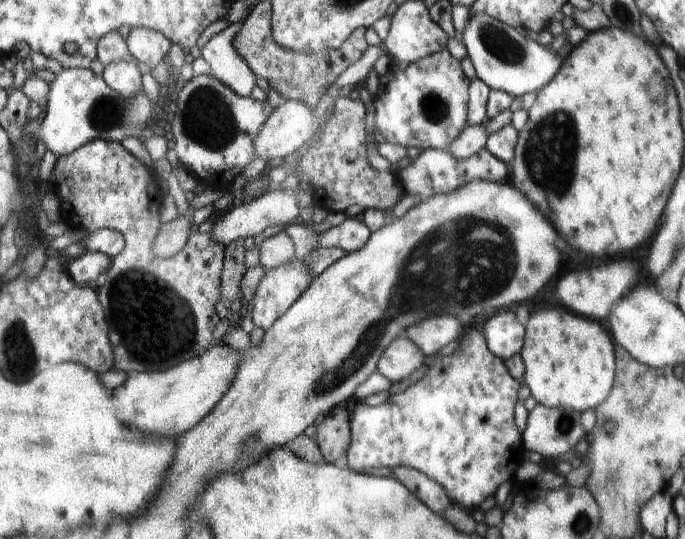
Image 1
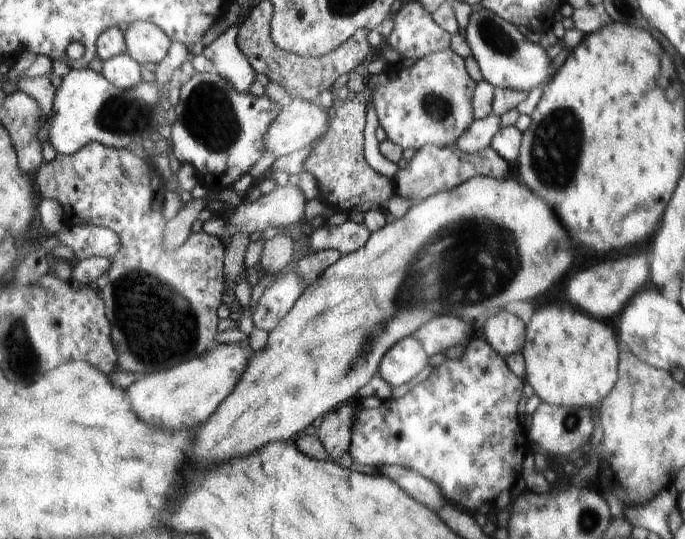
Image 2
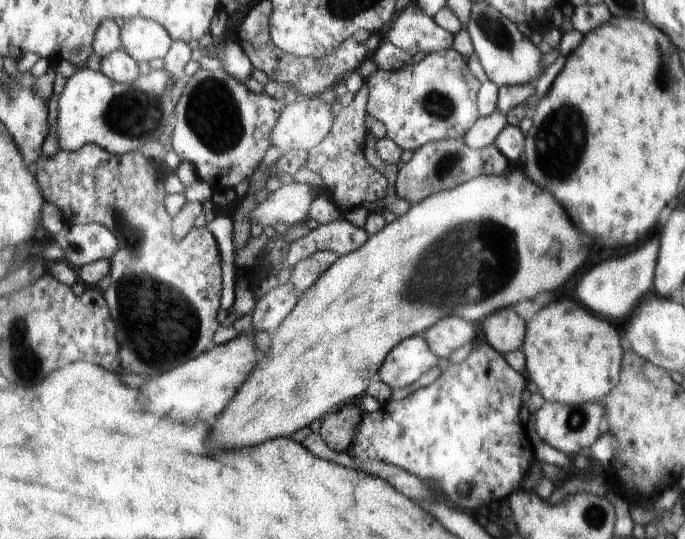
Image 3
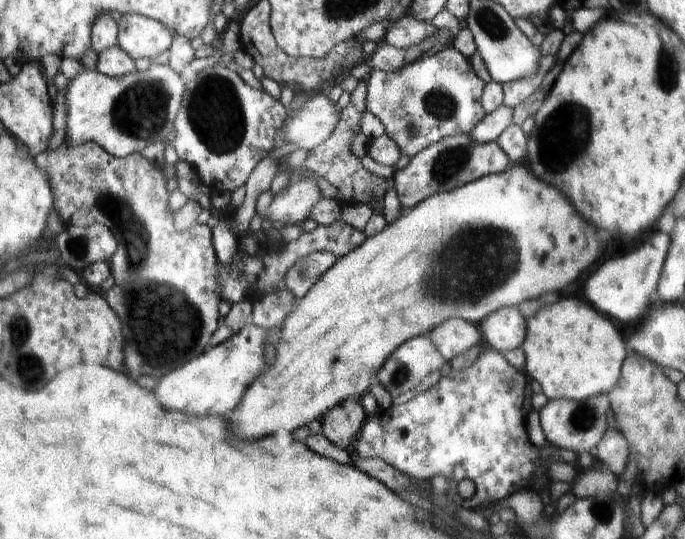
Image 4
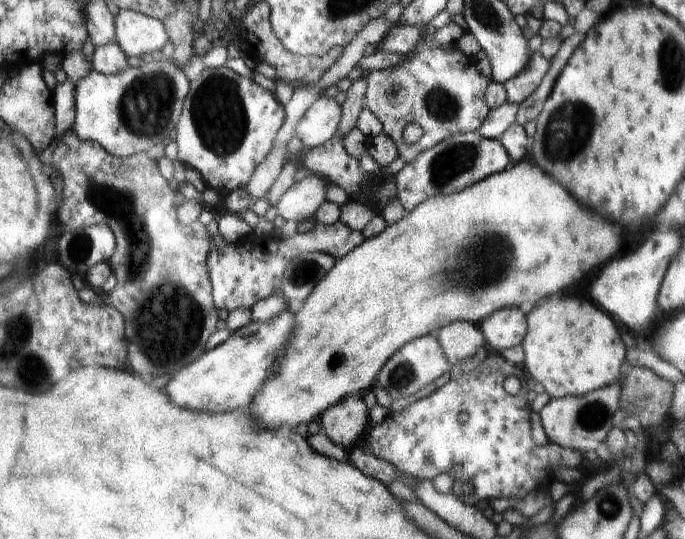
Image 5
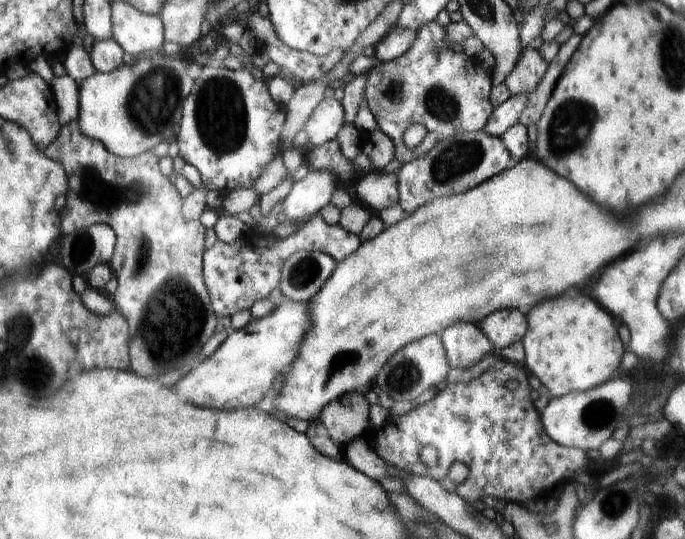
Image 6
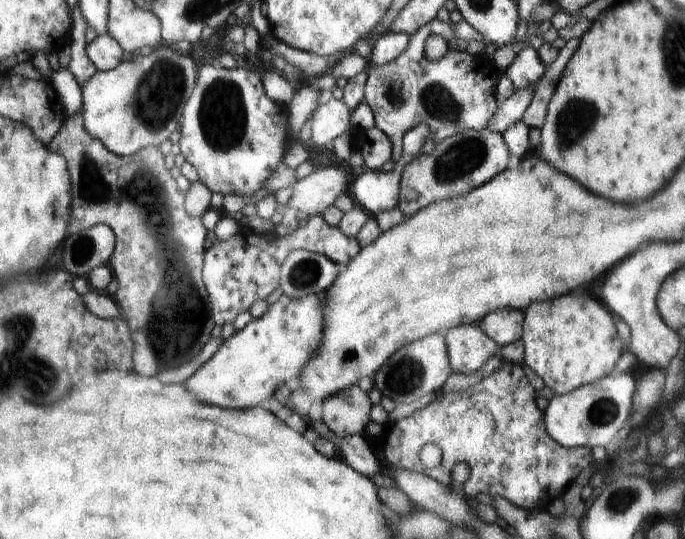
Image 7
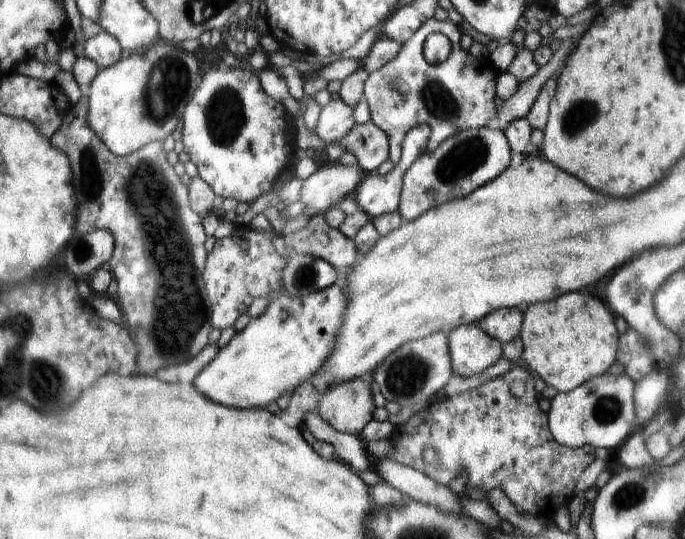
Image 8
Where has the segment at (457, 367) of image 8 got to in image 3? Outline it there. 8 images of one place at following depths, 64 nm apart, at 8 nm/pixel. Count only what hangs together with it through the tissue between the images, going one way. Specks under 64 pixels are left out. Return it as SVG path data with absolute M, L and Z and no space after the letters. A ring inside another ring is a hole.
M447 316L436 321L422 337L432 354L448 359L454 350L476 341L476 330L471 322L459 316Z

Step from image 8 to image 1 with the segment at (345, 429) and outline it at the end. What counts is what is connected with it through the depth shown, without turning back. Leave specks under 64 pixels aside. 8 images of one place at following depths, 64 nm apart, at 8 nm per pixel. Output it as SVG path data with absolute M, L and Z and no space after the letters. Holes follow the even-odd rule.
M344 405L335 406L324 415L324 420L317 426L315 442L325 462L342 464L351 443L349 411Z

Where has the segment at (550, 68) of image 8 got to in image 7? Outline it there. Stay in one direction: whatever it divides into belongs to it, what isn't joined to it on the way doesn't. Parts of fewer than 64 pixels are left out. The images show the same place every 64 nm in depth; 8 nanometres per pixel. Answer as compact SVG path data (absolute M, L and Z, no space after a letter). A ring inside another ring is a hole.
M536 82L524 86L522 90L514 91L510 98L500 102L496 112L492 115L488 128L502 134L508 126L520 121L534 98L534 90L536 90Z

